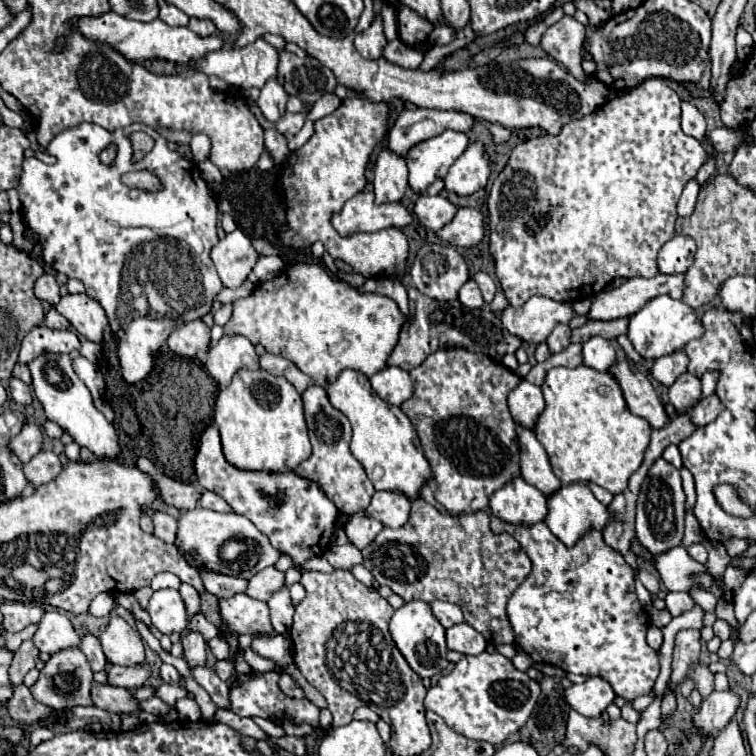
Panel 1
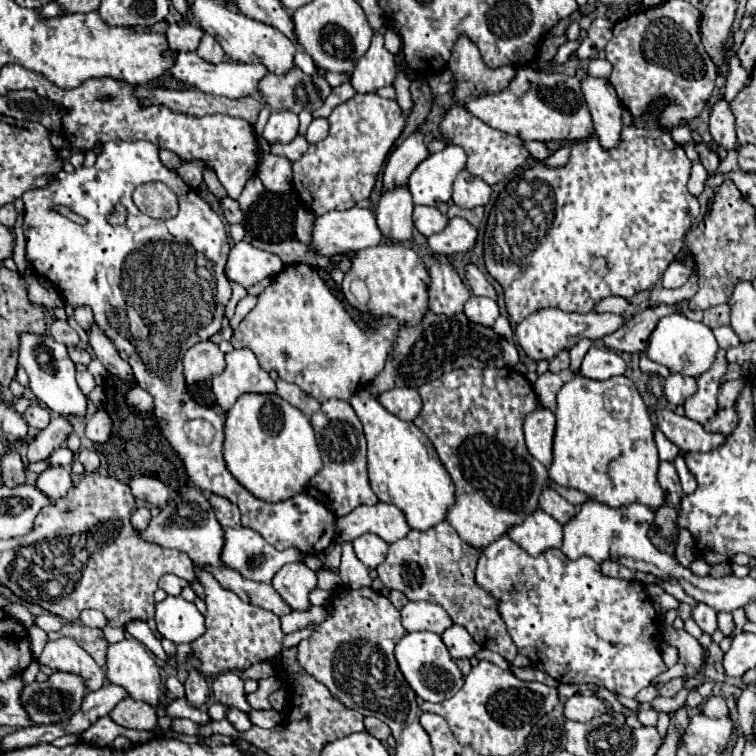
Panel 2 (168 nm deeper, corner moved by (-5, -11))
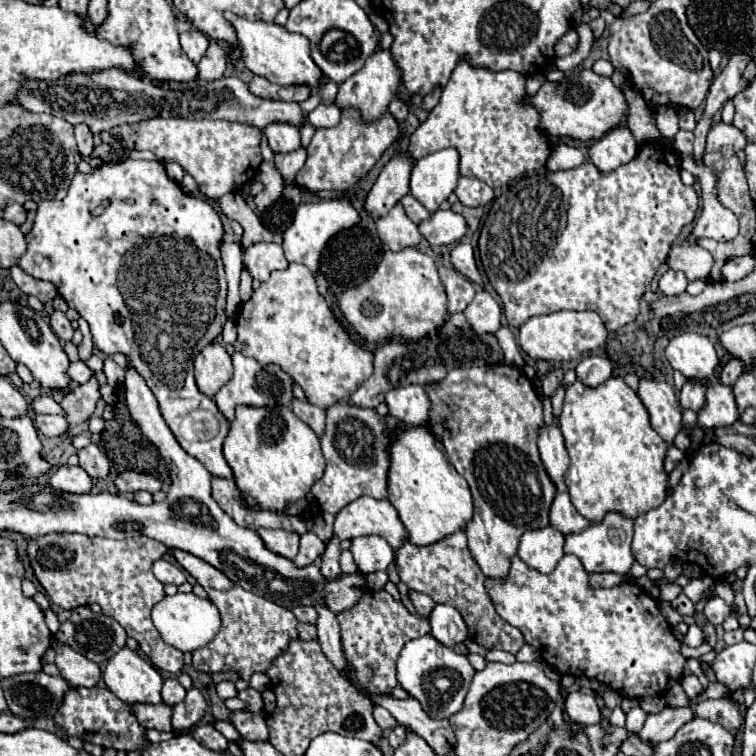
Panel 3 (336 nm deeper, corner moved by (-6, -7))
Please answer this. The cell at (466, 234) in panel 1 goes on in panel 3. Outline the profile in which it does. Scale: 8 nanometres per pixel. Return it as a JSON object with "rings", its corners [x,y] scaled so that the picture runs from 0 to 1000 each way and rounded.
{"rings":[[[577,278],[566,291],[558,291],[553,302],[556,302],[556,310],[574,325],[601,323],[619,304],[616,291],[598,278]]]}

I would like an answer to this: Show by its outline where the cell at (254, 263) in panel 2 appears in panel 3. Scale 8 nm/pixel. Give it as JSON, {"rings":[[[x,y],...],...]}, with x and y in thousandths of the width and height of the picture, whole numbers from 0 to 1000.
{"rings":[[[344,320],[323,328],[323,352],[331,357],[333,368],[352,373],[362,357],[381,354],[381,344],[376,341],[376,331],[362,320]]]}

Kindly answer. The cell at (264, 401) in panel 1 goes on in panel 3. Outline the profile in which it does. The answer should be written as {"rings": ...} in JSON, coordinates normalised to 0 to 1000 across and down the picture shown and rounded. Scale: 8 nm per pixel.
{"rings":[[[315,537],[296,582],[296,606],[310,624],[317,664],[323,656],[331,656],[344,675],[378,675],[381,667],[399,661],[429,627],[429,603],[421,577],[378,537]]]}

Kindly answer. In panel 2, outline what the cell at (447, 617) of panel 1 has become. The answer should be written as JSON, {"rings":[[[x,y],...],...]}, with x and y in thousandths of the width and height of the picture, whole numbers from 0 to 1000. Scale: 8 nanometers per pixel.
{"rings":[[[538,796],[530,804],[530,823],[536,833],[570,833],[575,839],[586,839],[591,831],[597,831],[599,820],[591,815],[581,799],[570,796]]]}

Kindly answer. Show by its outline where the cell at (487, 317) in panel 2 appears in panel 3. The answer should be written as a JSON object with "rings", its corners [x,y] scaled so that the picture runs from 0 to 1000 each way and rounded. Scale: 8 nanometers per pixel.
{"rings":[[[635,384],[616,405],[614,418],[630,442],[656,442],[656,437],[661,434],[664,413],[659,399],[648,389],[643,384]]]}

